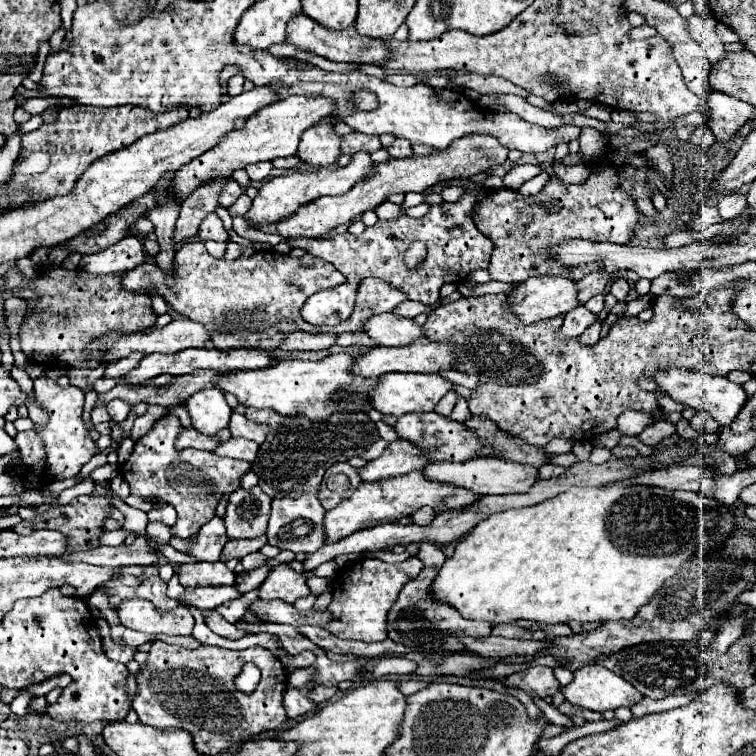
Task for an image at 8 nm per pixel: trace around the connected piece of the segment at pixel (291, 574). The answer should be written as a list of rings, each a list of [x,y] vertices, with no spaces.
[[[277,565],[269,571],[269,577],[259,585],[261,599],[281,599],[295,603],[299,597],[307,597],[307,577],[295,573],[289,565]]]

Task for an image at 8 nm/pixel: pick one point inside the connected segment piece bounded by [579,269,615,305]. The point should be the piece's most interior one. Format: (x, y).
(595, 282)

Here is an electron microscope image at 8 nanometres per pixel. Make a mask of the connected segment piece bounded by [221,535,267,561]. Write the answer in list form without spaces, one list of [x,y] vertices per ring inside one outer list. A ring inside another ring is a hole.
[[[261,535],[257,539],[233,539],[227,541],[223,547],[223,555],[221,561],[231,561],[231,559],[241,559],[253,551],[259,551],[263,545],[267,543],[267,537]]]

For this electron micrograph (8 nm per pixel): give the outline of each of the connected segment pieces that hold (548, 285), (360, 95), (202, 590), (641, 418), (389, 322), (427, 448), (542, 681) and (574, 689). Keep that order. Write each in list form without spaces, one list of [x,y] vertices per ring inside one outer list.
[[[535,277],[519,283],[507,295],[507,309],[525,325],[569,313],[577,307],[577,281],[563,277]]]
[[[361,89],[361,91],[355,91],[353,105],[355,105],[357,111],[373,111],[373,109],[377,109],[379,101],[377,101],[375,93],[371,93],[367,89]]]
[[[177,573],[169,579],[167,583],[167,595],[177,599],[179,603],[187,603],[199,611],[205,611],[205,609],[215,609],[231,599],[237,599],[241,593],[237,589],[231,587],[199,587],[199,589],[185,589],[181,583],[179,583],[179,577]]]
[[[625,411],[619,417],[619,431],[625,435],[639,435],[647,425],[655,423],[657,419],[651,413],[639,413],[639,411]]]
[[[381,313],[367,319],[367,327],[363,327],[371,339],[385,347],[409,345],[423,337],[423,329],[413,323],[413,319],[401,319],[393,313]]]
[[[407,413],[399,417],[395,431],[401,439],[415,443],[429,461],[467,461],[477,457],[477,451],[483,447],[483,441],[475,437],[463,423],[449,421],[439,413]]]
[[[529,667],[525,671],[513,673],[505,679],[507,687],[517,687],[523,689],[531,697],[541,697],[545,699],[547,695],[555,695],[559,691],[559,681],[553,675],[551,667]]]
[[[585,665],[573,673],[573,681],[561,687],[563,697],[577,707],[591,711],[605,711],[617,707],[631,707],[643,695],[623,677],[601,665]]]

